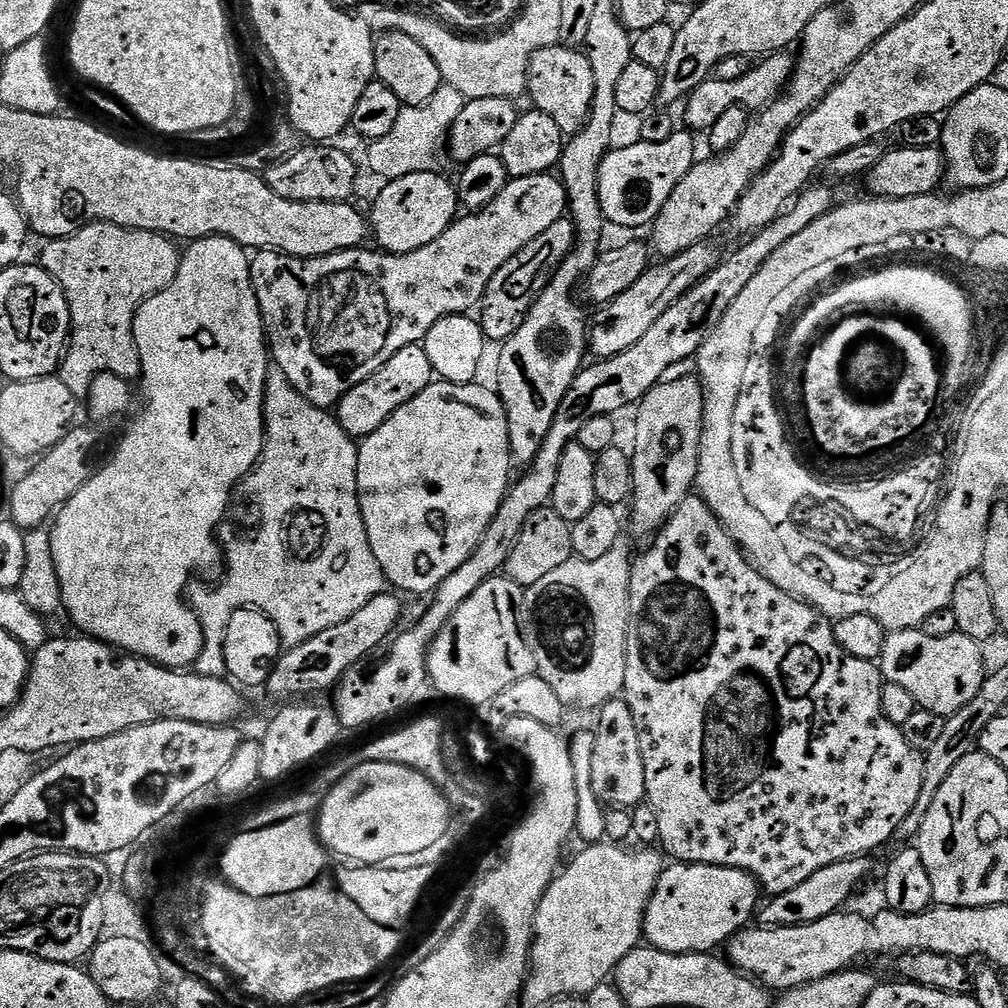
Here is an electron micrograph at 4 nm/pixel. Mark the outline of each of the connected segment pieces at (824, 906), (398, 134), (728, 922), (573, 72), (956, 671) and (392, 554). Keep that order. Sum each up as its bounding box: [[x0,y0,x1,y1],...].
[[759,856,871,928],[367,83,465,182],[644,863,762,954],[526,46,594,138],[878,628,986,717],[358,380,514,597]]

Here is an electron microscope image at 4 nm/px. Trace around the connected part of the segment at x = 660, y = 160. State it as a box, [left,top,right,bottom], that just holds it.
[598,130,697,228]

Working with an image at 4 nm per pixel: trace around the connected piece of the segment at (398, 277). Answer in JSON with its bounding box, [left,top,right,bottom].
[250,172,568,409]

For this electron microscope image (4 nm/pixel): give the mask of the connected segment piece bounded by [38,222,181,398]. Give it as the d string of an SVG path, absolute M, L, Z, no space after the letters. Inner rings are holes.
M90 222L73 236L61 236L47 241L39 263L62 286L66 302L70 306L72 331L64 359L60 361L58 375L77 398L87 397L96 376L113 372L125 378L139 377L140 351L134 338L134 318L140 305L156 292L161 292L178 274L181 253L169 237L158 232L140 232L137 228L123 228L117 224Z

